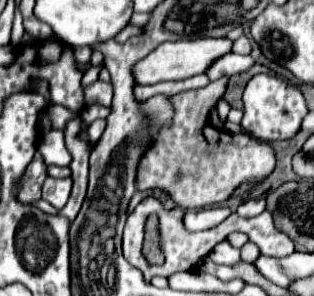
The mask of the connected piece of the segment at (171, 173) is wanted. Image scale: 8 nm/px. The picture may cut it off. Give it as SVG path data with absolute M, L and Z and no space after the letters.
M225 75L211 81L207 87L169 97L175 115L167 127L159 129L157 139L139 159L137 191L161 189L177 207L195 209L227 201L237 187L245 183L259 183L269 177L275 167L275 153L271 145L245 133L217 129L209 123L209 109L219 101L219 97L223 97L227 81L229 77Z

